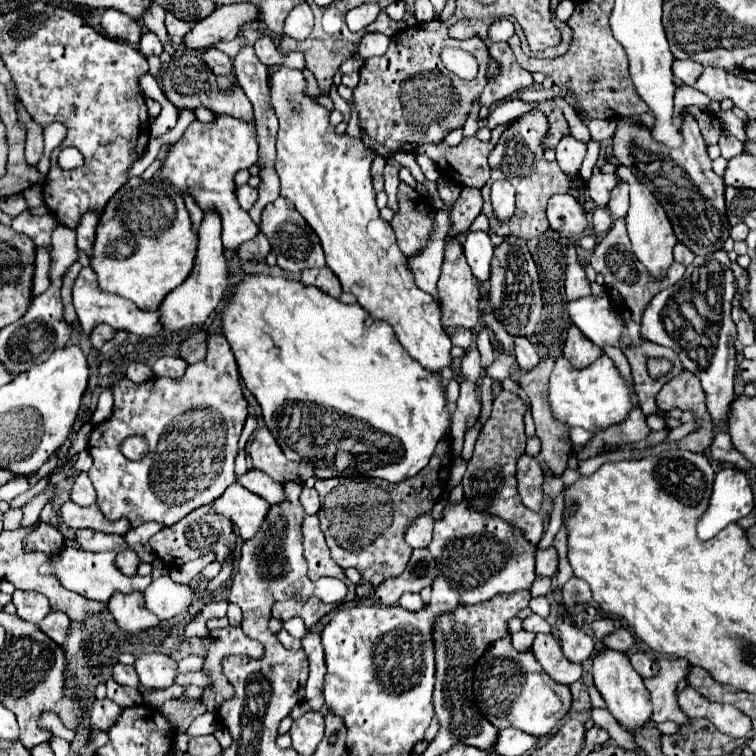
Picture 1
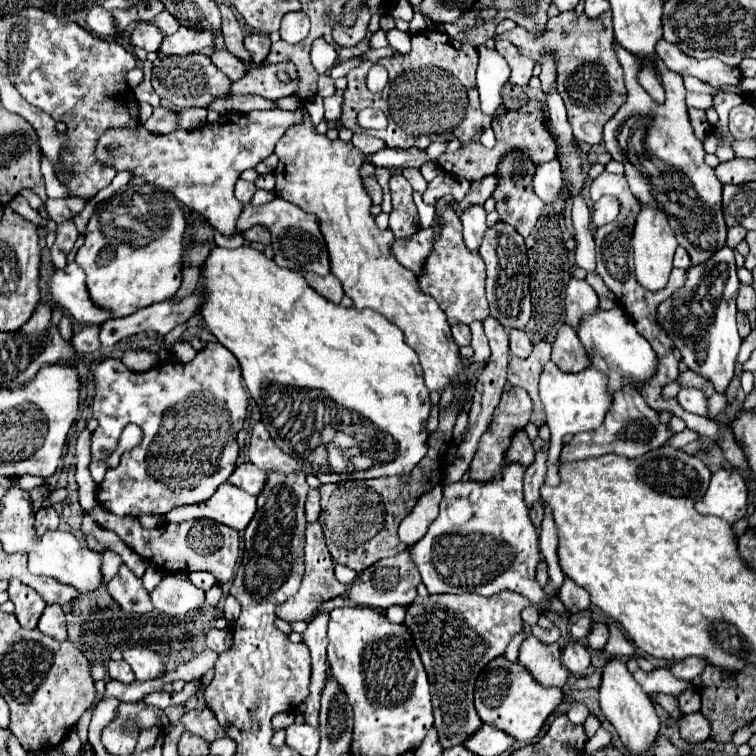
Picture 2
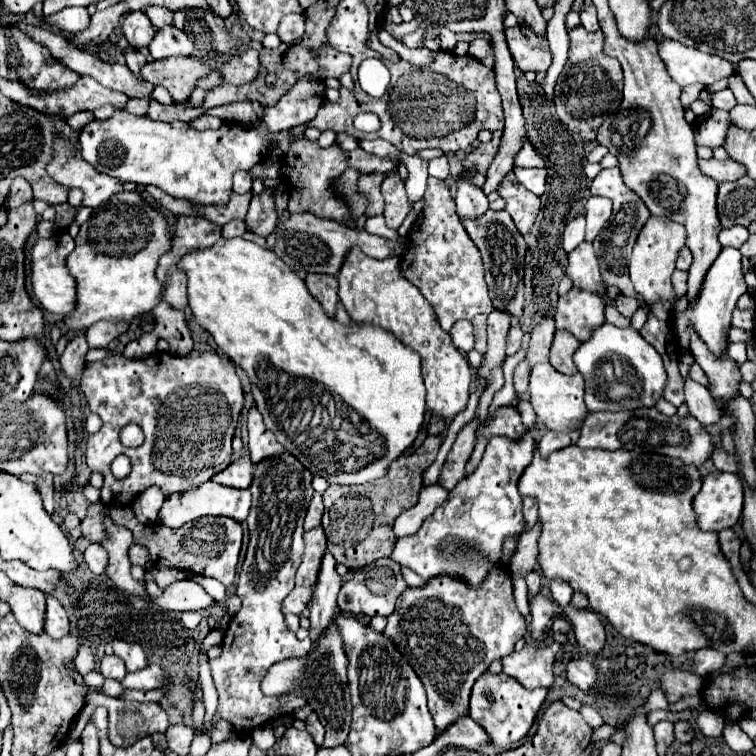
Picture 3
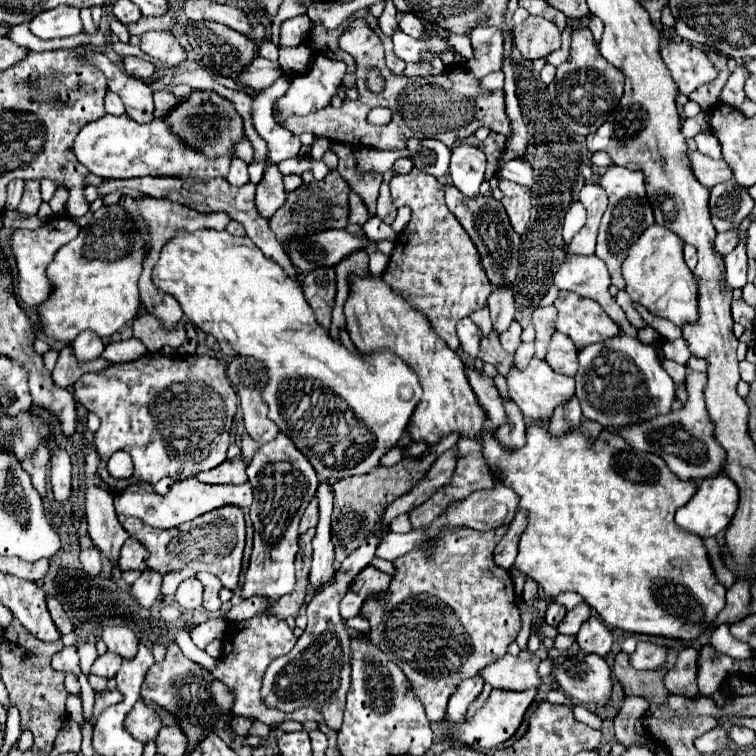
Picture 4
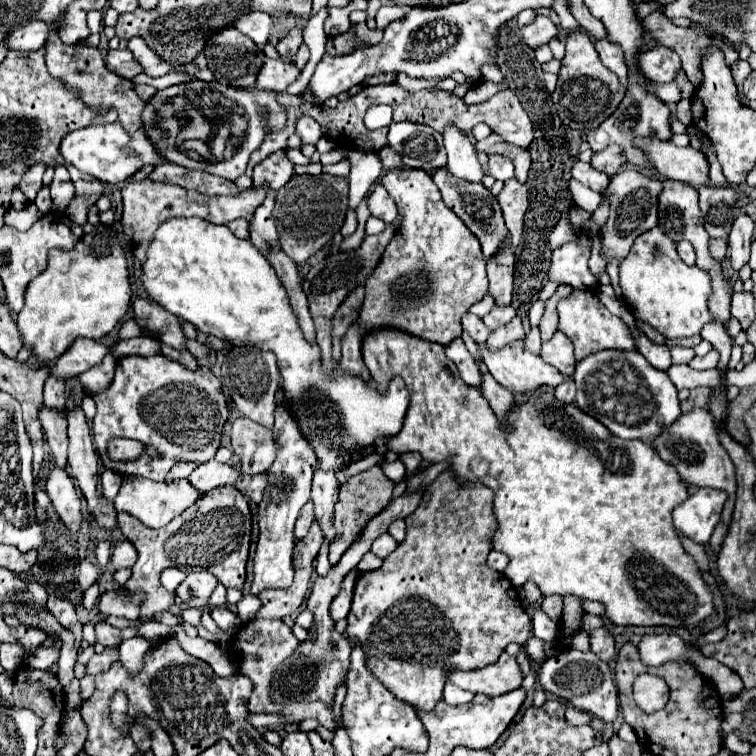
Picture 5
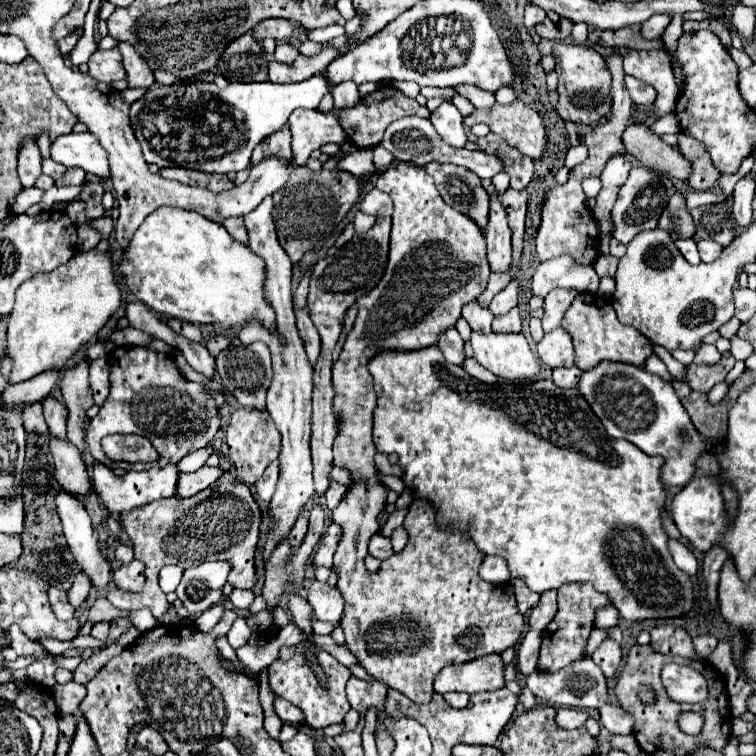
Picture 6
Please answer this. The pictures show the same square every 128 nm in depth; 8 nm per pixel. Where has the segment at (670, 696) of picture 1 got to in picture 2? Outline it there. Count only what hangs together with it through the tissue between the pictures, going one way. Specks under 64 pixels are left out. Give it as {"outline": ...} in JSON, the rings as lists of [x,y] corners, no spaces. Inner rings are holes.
{"outline":[[[686,658],[686,660],[682,660],[682,662],[674,662],[674,664],[670,666],[670,672],[674,672],[674,676],[680,678],[680,680],[692,682],[694,676],[698,676],[704,668],[706,668],[704,660],[700,660],[700,658]],[[700,712],[684,714],[680,718],[680,736],[686,742],[690,742],[690,744],[704,742],[704,740],[708,740],[708,734],[710,734],[710,724]]]}

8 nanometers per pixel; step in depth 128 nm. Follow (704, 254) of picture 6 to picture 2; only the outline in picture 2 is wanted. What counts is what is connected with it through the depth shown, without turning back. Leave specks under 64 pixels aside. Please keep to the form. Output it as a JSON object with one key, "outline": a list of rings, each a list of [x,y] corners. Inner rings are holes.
{"outline":[[[740,226],[730,228],[730,230],[728,230],[728,240],[726,240],[726,246],[736,248],[736,246],[744,240],[744,236],[746,236],[746,230],[744,230],[744,228],[740,228]]]}

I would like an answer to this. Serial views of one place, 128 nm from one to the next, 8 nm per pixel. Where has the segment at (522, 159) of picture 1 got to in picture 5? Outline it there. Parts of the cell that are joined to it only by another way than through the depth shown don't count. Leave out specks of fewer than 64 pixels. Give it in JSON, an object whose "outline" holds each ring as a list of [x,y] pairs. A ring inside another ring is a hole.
{"outline":[[[516,178],[506,180],[502,192],[498,194],[498,202],[504,212],[506,226],[510,230],[510,244],[512,244],[512,248],[516,248],[522,238],[524,215],[530,203],[530,194],[528,194],[526,184],[520,184]]]}

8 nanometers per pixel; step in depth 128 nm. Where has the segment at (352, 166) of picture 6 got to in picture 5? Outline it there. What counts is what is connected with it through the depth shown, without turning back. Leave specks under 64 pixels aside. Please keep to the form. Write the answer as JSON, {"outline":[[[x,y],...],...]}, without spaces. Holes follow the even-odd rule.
{"outline":[[[342,160],[334,166],[322,166],[322,172],[324,174],[336,174],[336,176],[348,176],[350,172],[350,162],[348,160]]]}

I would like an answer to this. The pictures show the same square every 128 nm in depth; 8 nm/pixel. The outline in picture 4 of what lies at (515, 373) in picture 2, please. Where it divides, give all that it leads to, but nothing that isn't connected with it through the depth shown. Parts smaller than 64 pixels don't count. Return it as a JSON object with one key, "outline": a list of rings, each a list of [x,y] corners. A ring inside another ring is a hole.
{"outline":[[[546,306],[546,308],[536,308],[534,314],[532,314],[532,324],[534,324],[534,330],[536,330],[536,340],[534,340],[534,346],[536,346],[536,358],[544,360],[546,356],[546,348],[548,348],[548,342],[554,334],[554,322],[556,322],[556,308],[554,306]]]}

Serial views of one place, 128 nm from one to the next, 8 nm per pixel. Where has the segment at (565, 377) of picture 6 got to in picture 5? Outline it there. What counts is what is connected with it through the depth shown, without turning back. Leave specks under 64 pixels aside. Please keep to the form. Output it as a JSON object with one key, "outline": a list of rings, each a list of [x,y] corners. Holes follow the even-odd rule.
{"outline":[[[566,380],[564,384],[560,384],[560,388],[554,390],[554,396],[556,396],[556,400],[560,400],[562,404],[572,404],[572,402],[576,402],[574,382],[572,382],[572,380]]]}

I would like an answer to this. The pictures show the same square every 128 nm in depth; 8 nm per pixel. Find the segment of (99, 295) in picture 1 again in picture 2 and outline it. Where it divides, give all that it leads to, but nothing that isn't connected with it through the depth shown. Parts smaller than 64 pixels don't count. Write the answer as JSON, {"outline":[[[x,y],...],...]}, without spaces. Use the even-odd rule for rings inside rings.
{"outline":[[[68,264],[64,270],[54,270],[50,280],[52,302],[68,316],[82,324],[104,324],[112,314],[104,308],[98,308],[88,294],[86,274],[78,264]]]}

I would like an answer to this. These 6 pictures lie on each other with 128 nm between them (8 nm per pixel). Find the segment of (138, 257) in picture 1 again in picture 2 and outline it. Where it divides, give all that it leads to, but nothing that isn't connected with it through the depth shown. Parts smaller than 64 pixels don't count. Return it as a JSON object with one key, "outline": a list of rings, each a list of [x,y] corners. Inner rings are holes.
{"outline":[[[132,180],[100,202],[88,222],[84,246],[76,254],[88,276],[92,302],[120,318],[172,298],[182,284],[184,230],[186,218],[178,200],[148,182]]]}

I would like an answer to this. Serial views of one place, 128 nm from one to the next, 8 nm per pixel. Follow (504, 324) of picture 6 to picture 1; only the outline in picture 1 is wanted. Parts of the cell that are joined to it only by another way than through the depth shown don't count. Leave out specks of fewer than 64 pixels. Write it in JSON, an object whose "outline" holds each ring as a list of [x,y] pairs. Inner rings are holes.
{"outline":[[[514,338],[516,340],[516,358],[520,368],[534,368],[540,362],[540,356],[536,354],[534,346],[526,338]]]}

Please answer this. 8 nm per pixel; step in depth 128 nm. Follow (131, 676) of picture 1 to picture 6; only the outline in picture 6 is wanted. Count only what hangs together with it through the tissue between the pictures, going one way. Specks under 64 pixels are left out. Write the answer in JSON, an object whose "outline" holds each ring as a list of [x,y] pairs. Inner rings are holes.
{"outline":[[[130,628],[128,632],[124,632],[124,634],[122,634],[114,644],[110,644],[108,648],[102,648],[102,650],[94,652],[88,660],[84,660],[84,662],[76,668],[74,680],[80,682],[80,684],[86,684],[88,680],[92,680],[110,658],[118,656],[118,654],[120,654],[124,648],[128,648],[138,636],[140,636],[140,632],[138,632],[136,628]]]}

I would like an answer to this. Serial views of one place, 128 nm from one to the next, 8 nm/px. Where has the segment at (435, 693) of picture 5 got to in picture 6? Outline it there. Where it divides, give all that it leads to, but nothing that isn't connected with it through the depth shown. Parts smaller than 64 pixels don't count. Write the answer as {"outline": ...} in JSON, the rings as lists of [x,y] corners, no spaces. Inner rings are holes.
{"outline":[[[392,164],[380,174],[376,188],[388,192],[394,200],[392,214],[392,234],[386,272],[380,282],[364,296],[360,296],[358,318],[350,330],[340,358],[332,368],[332,382],[336,390],[334,412],[340,416],[338,436],[334,444],[334,464],[344,466],[358,480],[354,488],[346,492],[346,498],[332,512],[332,520],[344,528],[344,540],[336,550],[334,568],[338,570],[338,588],[344,596],[346,608],[340,626],[346,634],[346,646],[356,656],[358,664],[376,680],[382,680],[388,688],[402,692],[416,704],[428,704],[432,700],[432,682],[436,672],[448,664],[464,664],[486,654],[500,654],[514,646],[524,632],[524,616],[518,612],[512,584],[490,584],[478,576],[480,560],[484,552],[476,548],[468,532],[458,532],[458,528],[442,530],[436,522],[436,508],[424,498],[410,504],[408,516],[404,518],[404,528],[408,532],[408,544],[402,552],[396,552],[382,562],[378,572],[368,572],[364,566],[364,550],[368,550],[368,540],[378,532],[378,514],[384,510],[388,488],[376,478],[374,464],[374,442],[372,442],[372,412],[376,408],[376,392],[372,386],[372,376],[366,368],[368,360],[380,350],[420,350],[438,342],[438,336],[448,328],[454,328],[460,318],[464,304],[476,300],[488,284],[490,268],[486,260],[484,234],[468,216],[456,212],[440,198],[432,176],[424,168],[410,164]]]}

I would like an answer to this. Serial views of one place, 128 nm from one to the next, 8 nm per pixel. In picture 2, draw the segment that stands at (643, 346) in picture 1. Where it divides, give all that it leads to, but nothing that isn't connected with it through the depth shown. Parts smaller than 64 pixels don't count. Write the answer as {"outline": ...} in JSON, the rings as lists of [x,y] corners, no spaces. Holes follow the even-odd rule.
{"outline":[[[602,172],[596,180],[592,180],[590,184],[590,198],[592,200],[598,200],[602,198],[604,194],[610,194],[610,196],[616,196],[620,200],[620,216],[612,222],[612,224],[606,224],[606,226],[600,226],[596,230],[596,272],[602,276],[604,284],[616,294],[616,300],[618,304],[626,310],[626,314],[632,318],[638,334],[642,334],[654,348],[656,356],[658,356],[658,370],[656,374],[644,382],[640,386],[642,390],[642,396],[646,400],[646,404],[656,410],[656,412],[670,412],[672,416],[678,416],[686,422],[686,426],[702,436],[708,436],[712,440],[718,442],[720,438],[720,426],[714,422],[714,420],[708,420],[708,418],[702,418],[702,416],[694,416],[690,412],[684,412],[684,408],[680,408],[676,404],[676,400],[662,400],[662,388],[672,382],[676,376],[678,376],[678,364],[680,364],[680,352],[676,348],[672,348],[672,340],[668,340],[668,336],[664,336],[664,332],[660,332],[658,324],[656,324],[656,304],[660,304],[664,298],[670,298],[672,292],[676,288],[680,288],[680,284],[684,284],[686,280],[686,270],[678,270],[674,268],[672,274],[670,274],[670,282],[666,288],[658,290],[658,292],[648,292],[646,288],[642,288],[638,282],[636,282],[636,274],[634,274],[634,260],[632,260],[632,230],[634,230],[634,220],[636,220],[636,214],[640,210],[640,202],[634,198],[634,194],[630,192],[628,188],[628,182],[624,176],[618,176],[618,174],[610,174],[610,172]]]}

